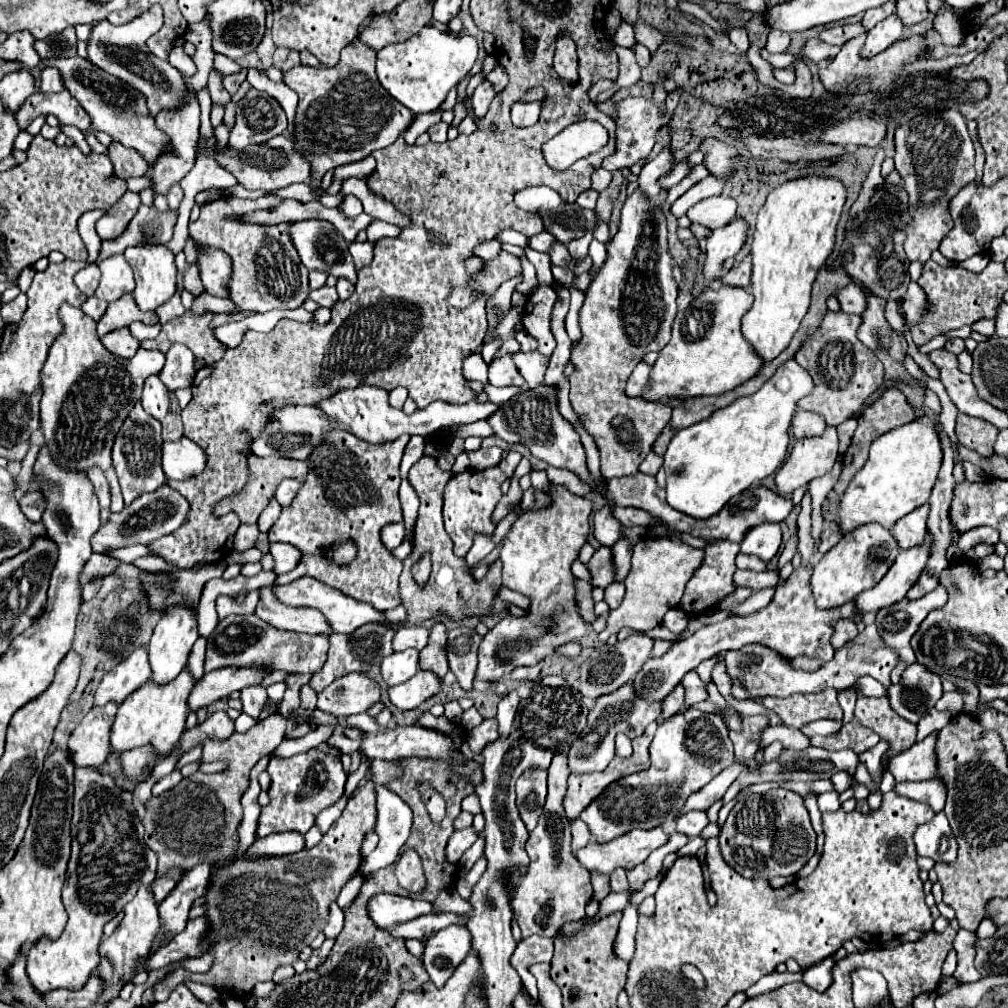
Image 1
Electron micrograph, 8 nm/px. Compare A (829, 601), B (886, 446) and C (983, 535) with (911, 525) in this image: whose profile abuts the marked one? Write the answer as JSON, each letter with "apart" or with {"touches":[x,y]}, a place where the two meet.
{"A":{"touches":[895,538]},"B":{"touches":[908,513]},"C":"apart"}

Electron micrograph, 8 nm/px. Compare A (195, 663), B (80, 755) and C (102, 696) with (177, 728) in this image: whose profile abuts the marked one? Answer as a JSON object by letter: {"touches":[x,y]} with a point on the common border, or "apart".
{"A":{"touches":[191,673]},"B":{"touches":[111,728]},"C":{"touches":[134,690]}}

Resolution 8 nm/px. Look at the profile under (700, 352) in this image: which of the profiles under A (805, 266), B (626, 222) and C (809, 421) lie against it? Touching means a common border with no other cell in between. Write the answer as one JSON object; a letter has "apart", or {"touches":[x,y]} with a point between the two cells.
{"A":{"touches":[743,331]},"B":{"touches":[670,336]},"C":"apart"}

